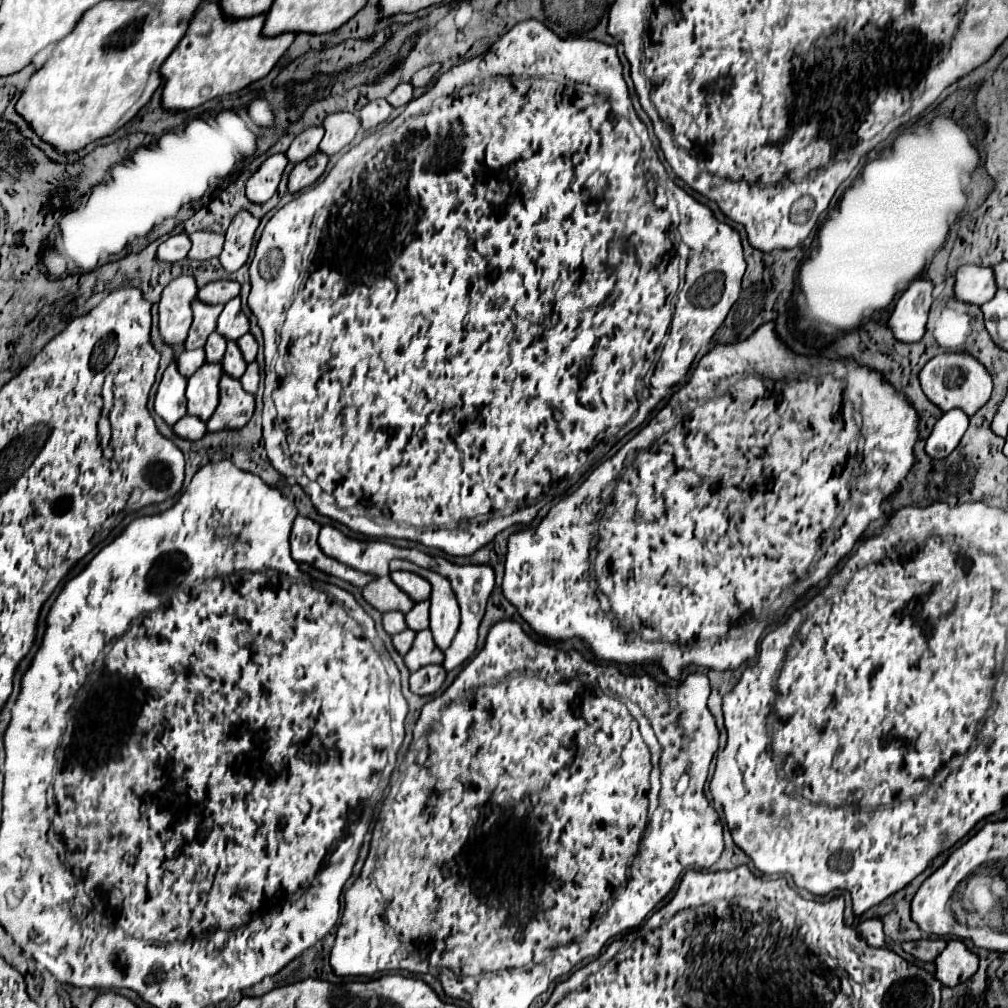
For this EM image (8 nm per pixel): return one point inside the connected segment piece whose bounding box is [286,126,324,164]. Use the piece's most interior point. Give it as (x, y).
(307, 143)

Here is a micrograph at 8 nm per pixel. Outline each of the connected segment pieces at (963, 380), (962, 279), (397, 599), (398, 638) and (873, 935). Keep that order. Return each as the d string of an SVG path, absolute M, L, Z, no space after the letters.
M944 352L934 356L926 362L922 372L918 374L920 386L926 394L926 398L936 404L942 412L948 412L952 408L960 408L968 416L978 412L992 394L992 378L986 372L986 368L972 356L962 352Z
M964 264L956 270L956 284L954 284L954 298L966 304L982 306L990 298L994 298L996 286L990 268Z
M382 576L382 578L372 580L368 586L362 588L362 596L378 612L398 610L398 612L406 614L414 606L414 602L390 580L390 576Z
M404 630L404 632L392 636L392 644L394 644L394 648L398 650L400 656L404 656L404 654L410 650L410 646L412 646L412 642L414 642L414 636L416 636L416 634L414 634L412 630Z
M870 918L858 926L858 932L868 940L870 946L884 946L882 922L878 918Z

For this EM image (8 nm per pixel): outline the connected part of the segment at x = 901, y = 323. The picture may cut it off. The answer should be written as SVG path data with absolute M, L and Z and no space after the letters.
M920 278L910 284L910 288L896 302L888 328L892 330L898 342L918 342L924 336L928 310L932 306L932 282L928 278Z

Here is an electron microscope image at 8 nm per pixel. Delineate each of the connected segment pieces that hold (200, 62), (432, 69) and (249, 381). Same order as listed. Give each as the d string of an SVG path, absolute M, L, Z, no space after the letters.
M204 2L196 10L186 36L160 66L164 80L162 108L174 114L188 112L212 98L234 94L264 78L294 38L290 38L290 34L282 34L282 38L262 38L262 34L258 34L258 30L262 30L262 18L264 14L246 20L226 20L216 2Z
M432 64L432 66L426 66L426 68L418 70L412 76L412 86L428 86L432 82L432 78L436 76L438 70L440 70L440 64Z
M250 362L248 368L246 368L246 372L244 372L244 376L240 378L240 382L242 382L242 386L244 386L246 392L256 394L258 380L260 380L260 376L258 376L258 362Z

